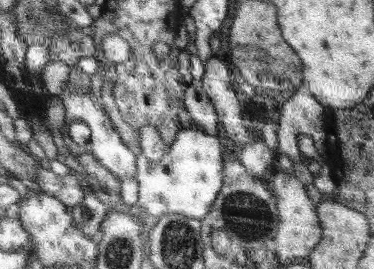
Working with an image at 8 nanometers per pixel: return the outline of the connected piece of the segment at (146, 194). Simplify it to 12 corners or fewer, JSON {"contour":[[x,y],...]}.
{"contour":[[190,127],[137,156],[147,215],[201,220],[222,188],[220,137]]}

